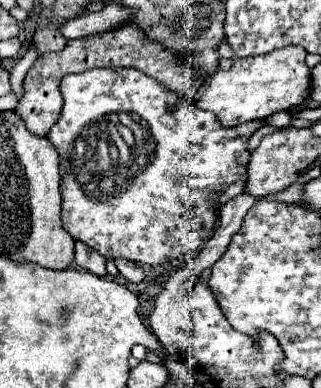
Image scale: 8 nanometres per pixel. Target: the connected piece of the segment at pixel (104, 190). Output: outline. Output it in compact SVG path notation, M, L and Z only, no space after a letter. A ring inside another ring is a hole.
M90 69L76 75L66 75L60 81L60 91L64 97L64 109L56 125L50 129L48 139L56 147L60 155L60 175L62 175L62 223L64 229L76 239L86 243L88 247L96 249L106 259L112 257L128 257L136 263L148 263L148 265L160 265L172 259L178 259L180 255L194 253L202 247L202 239L210 237L210 231L214 227L214 221L218 217L220 207L244 191L246 187L246 167L250 161L248 151L248 137L264 125L264 121L248 121L240 123L233 128L220 125L216 115L212 111L196 109L194 101L188 101L172 91L168 91L164 85L160 85L156 79L140 73L138 69Z

